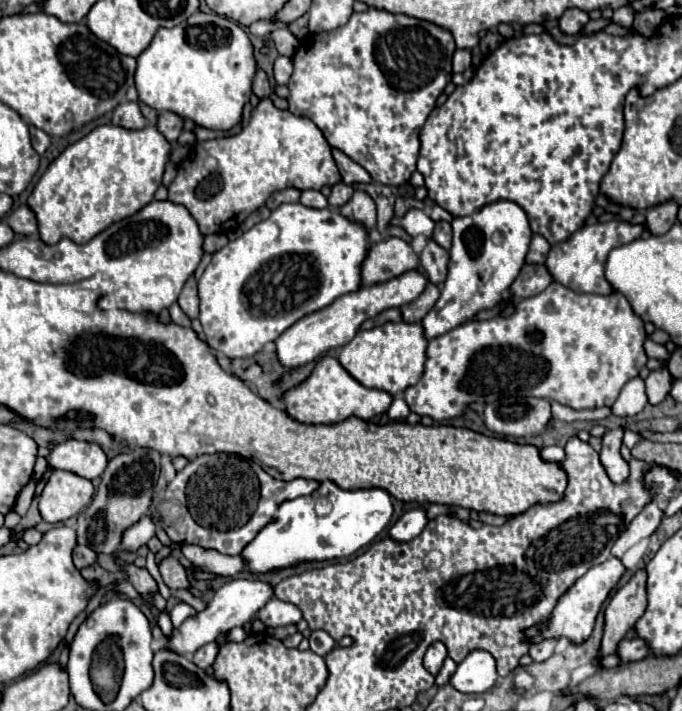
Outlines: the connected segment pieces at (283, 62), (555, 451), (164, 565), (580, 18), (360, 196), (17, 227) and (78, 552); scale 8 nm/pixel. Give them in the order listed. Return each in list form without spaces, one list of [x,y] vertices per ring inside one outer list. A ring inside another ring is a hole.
[[[279,56],[275,60],[275,66],[273,66],[273,76],[275,76],[275,84],[277,86],[285,86],[291,78],[291,72],[293,72],[293,64],[291,64],[291,58],[285,58],[285,56]]]
[[[543,446],[539,452],[541,452],[543,462],[561,462],[563,460],[563,448],[559,446]]]
[[[167,556],[159,562],[159,572],[161,572],[161,578],[163,582],[171,588],[171,590],[179,590],[179,588],[185,588],[189,592],[193,592],[193,586],[189,582],[189,576],[187,576],[187,570],[179,564],[177,558],[173,556]]]
[[[569,8],[561,18],[559,18],[559,28],[565,34],[577,34],[585,24],[589,22],[589,14],[579,8]]]
[[[355,190],[351,200],[343,204],[339,212],[343,212],[343,216],[347,216],[349,220],[359,220],[359,224],[367,224],[367,230],[375,226],[375,202],[363,190]]]
[[[19,206],[15,208],[7,222],[11,224],[13,232],[17,234],[23,234],[23,236],[29,236],[29,234],[37,234],[37,218],[35,218],[35,212],[29,208],[29,206]]]
[[[75,546],[75,550],[73,550],[73,564],[81,570],[81,568],[85,568],[85,566],[91,566],[91,564],[95,564],[95,558],[97,558],[97,554],[95,552],[91,552],[91,548],[87,548],[87,546]]]

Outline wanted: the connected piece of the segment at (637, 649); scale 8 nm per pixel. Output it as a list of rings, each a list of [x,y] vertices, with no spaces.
[[[625,638],[619,642],[617,646],[617,656],[619,660],[625,664],[625,662],[637,662],[637,660],[643,660],[645,656],[649,654],[649,648],[647,644],[643,644],[643,640],[639,638]]]

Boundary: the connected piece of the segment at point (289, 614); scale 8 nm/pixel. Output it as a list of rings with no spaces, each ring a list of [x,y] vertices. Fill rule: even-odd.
[[[271,598],[269,604],[265,604],[257,612],[257,618],[263,622],[265,628],[279,628],[279,626],[297,624],[301,620],[301,612],[299,608],[295,608],[295,604],[287,604],[279,598]]]

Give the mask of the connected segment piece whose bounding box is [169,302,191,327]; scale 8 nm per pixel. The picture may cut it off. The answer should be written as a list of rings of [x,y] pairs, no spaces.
[[[177,302],[169,308],[169,314],[171,320],[176,324],[183,327],[191,326],[191,320],[184,314]]]

